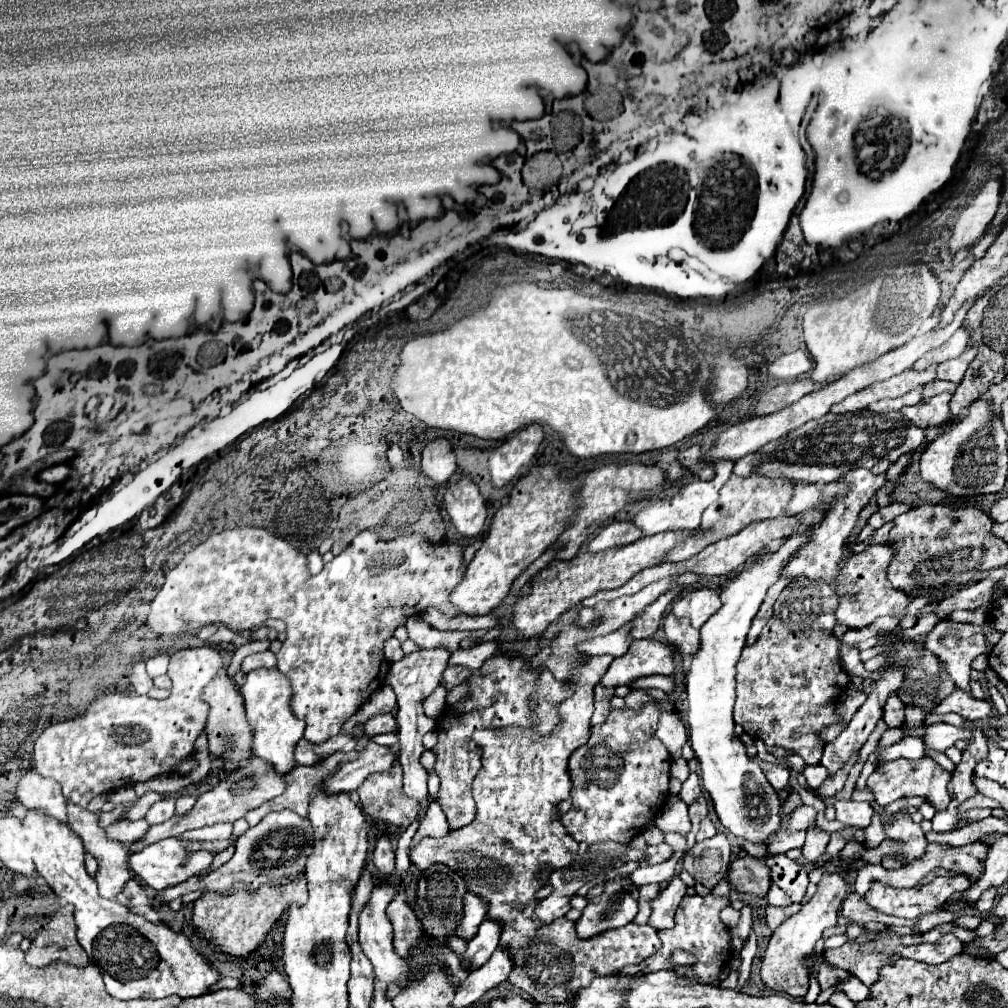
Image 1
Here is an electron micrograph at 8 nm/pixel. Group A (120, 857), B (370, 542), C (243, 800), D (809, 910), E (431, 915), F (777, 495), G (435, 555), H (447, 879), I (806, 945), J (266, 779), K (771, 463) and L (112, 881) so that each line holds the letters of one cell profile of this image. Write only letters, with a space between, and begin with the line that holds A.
A L
B G
C J
D I
E H
F
K

